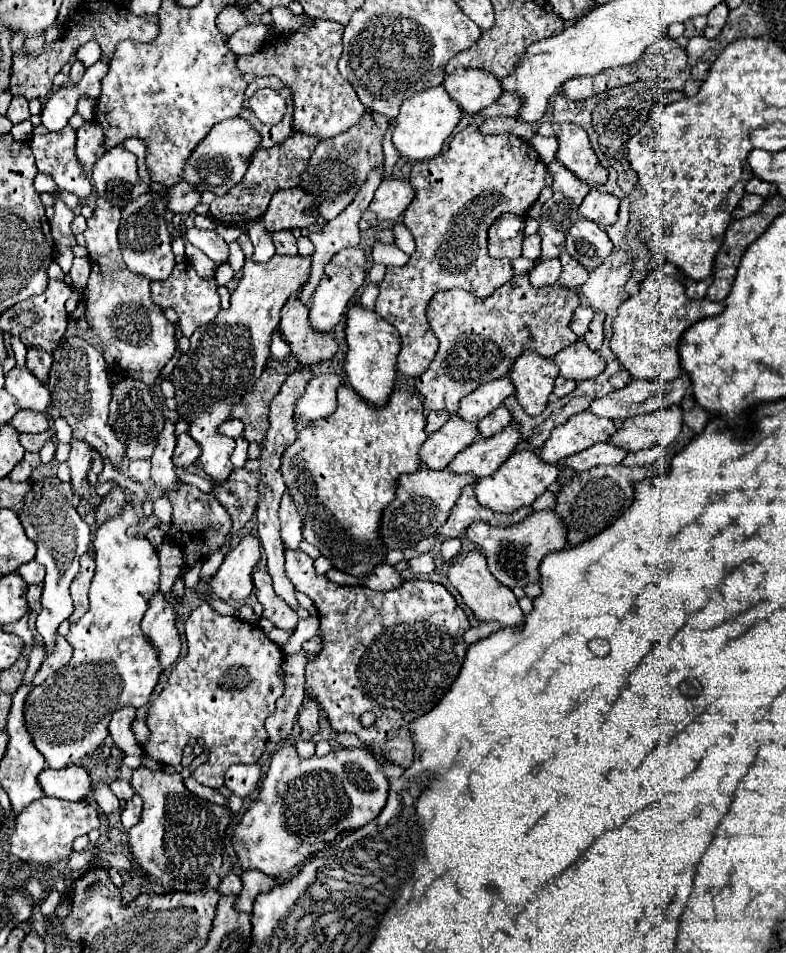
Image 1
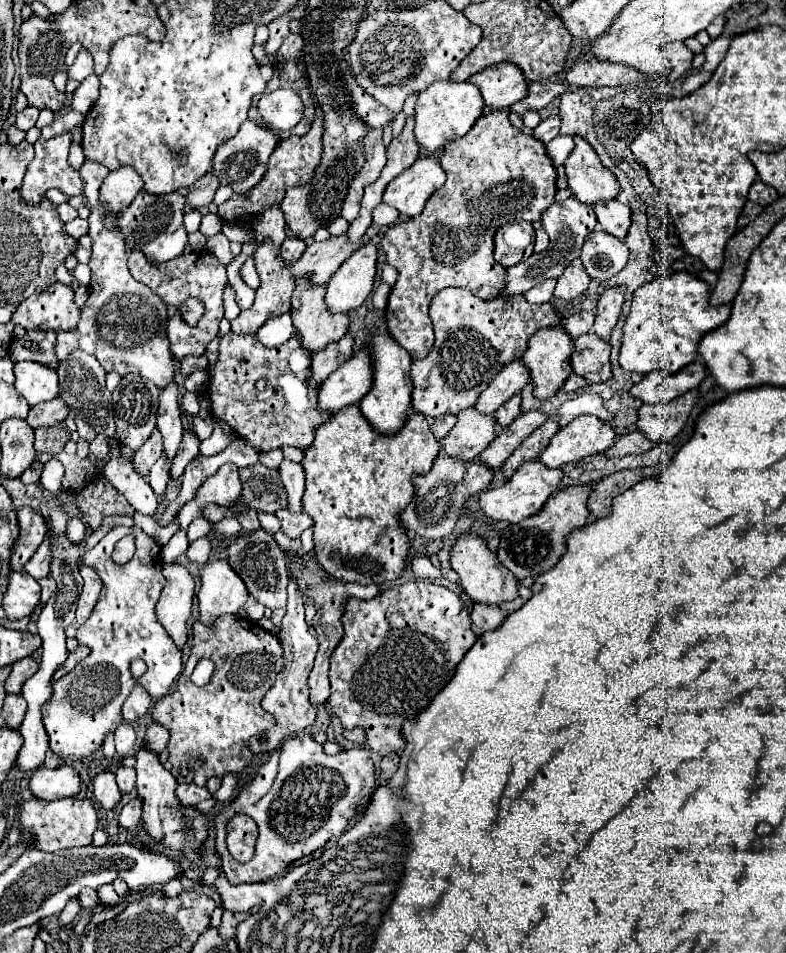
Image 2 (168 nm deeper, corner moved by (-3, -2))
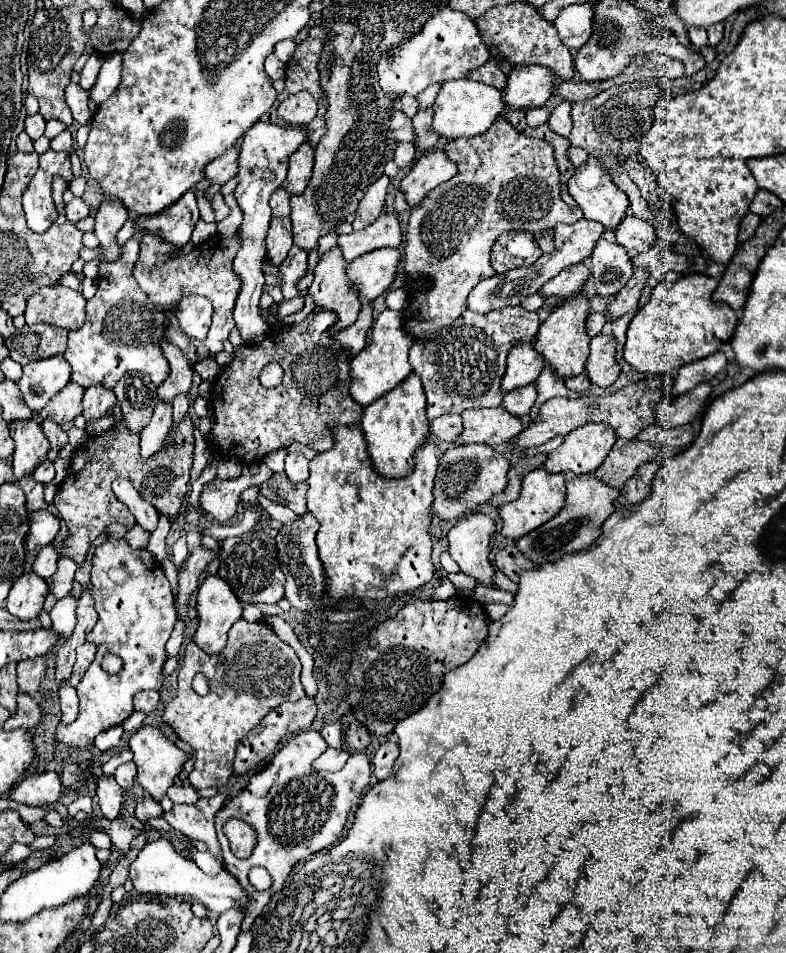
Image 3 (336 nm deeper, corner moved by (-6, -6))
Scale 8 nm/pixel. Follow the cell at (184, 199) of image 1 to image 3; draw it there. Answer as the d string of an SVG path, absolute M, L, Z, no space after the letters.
M240 142L230 148L230 152L224 152L218 156L218 160L212 160L206 166L206 178L212 180L212 184L226 184L232 176L238 174L238 152L240 152Z

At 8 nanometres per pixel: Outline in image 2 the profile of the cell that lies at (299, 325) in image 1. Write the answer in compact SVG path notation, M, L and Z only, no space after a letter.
M307 276L297 278L297 286L295 292L291 296L291 318L293 318L293 326L295 326L295 334L301 338L303 348L307 348L309 352L319 352L323 350L327 344L337 342L343 338L343 334L349 328L349 316L347 314L331 314L325 306L325 286L309 286L307 284Z

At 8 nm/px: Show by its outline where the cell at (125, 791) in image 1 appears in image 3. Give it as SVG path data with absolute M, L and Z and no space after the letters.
M126 762L122 766L118 766L118 770L114 772L114 778L116 782L124 788L124 790L130 790L132 788L132 782L136 778L136 764L134 762Z

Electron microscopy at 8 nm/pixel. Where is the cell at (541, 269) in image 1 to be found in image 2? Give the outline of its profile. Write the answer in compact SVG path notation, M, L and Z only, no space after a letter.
M555 278L551 280L543 280L543 284L537 284L535 288L531 288L529 292L525 292L525 298L533 304L543 304L549 302L553 298L553 288L555 288Z

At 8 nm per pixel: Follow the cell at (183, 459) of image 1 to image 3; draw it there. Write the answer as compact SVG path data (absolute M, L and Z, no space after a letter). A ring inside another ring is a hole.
M188 416L182 418L178 428L172 428L164 448L158 456L150 460L142 460L140 456L140 436L130 434L122 420L118 426L110 428L100 436L90 436L82 446L76 448L68 476L60 484L58 496L54 506L58 508L60 518L68 526L68 536L62 540L62 546L56 546L58 556L68 556L78 566L84 564L86 554L94 542L94 538L112 522L126 526L126 506L114 496L110 484L116 478L128 478L140 496L150 502L160 514L166 514L170 520L178 516L182 500L188 492L190 480L190 466L192 466L192 450L194 450L194 434L192 434L192 420ZM172 442L172 446L170 446ZM150 466L172 466L166 470L152 470Z

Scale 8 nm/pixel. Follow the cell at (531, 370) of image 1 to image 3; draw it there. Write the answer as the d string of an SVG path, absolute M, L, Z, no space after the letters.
M576 292L576 296L566 298L560 302L552 314L540 324L538 336L536 336L536 350L542 352L546 362L558 372L560 378L576 376L582 372L586 358L588 358L588 334L586 334L586 316L590 310L590 300L586 298L584 292Z

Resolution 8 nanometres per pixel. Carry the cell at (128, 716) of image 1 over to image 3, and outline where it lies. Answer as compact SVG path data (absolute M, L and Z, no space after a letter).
M142 690L134 696L134 710L140 710L140 712L154 712L156 706L160 702L160 694L154 692L154 690Z

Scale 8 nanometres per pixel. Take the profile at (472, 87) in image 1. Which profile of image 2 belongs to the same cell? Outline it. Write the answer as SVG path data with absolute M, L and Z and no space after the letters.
M501 62L483 72L477 72L469 78L469 82L477 84L485 106L491 110L509 108L527 96L527 82L523 72L519 72L519 68L509 62Z

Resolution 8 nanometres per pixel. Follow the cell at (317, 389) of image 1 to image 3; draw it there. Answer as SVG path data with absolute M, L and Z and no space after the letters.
M384 310L374 326L372 326L372 342L352 360L350 366L350 394L352 398L368 406L386 392L390 392L394 386L398 386L402 380L406 380L412 372L412 366L408 362L408 350L414 344L414 336L406 336L406 330L402 328L402 312Z

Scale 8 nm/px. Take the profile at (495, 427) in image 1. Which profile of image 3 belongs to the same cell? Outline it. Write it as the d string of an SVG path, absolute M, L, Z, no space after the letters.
M528 384L528 386L522 386L522 388L516 388L508 394L504 394L504 400L502 400L502 406L520 416L520 418L526 418L532 404L536 402L536 386L534 384Z

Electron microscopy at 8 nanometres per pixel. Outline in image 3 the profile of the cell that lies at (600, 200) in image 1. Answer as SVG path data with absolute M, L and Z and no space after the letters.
M628 214L616 228L616 240L626 250L642 254L642 252L648 252L652 248L656 234L648 222Z

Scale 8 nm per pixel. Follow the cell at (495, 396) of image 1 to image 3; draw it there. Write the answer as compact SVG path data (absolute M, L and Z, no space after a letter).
M516 344L508 356L508 368L506 376L502 378L502 390L510 392L514 388L536 382L544 364L544 356L534 348L534 344Z

